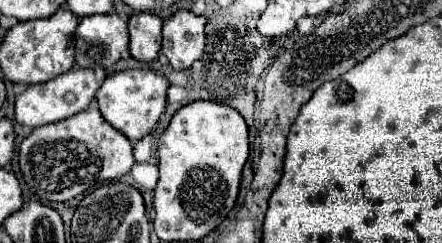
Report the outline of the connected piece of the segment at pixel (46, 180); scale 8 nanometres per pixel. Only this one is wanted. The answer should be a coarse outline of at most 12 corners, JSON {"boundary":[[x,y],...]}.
{"boundary":[[96,107],[36,127],[20,169],[40,201],[120,179],[132,143]]}

